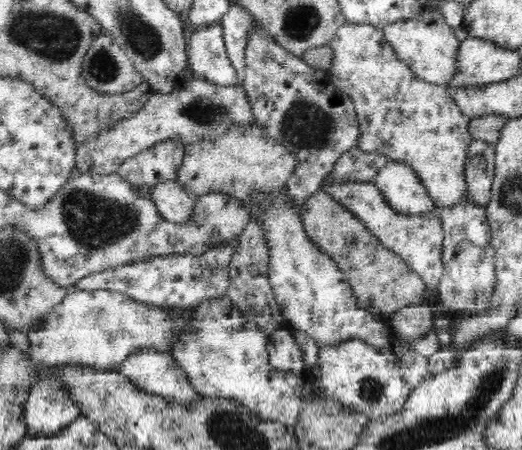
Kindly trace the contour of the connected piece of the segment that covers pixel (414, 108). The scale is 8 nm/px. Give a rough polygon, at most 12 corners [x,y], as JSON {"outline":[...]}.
{"outline":[[346,23],[329,80],[360,149],[414,170],[437,208],[467,194],[471,121],[384,29]]}

